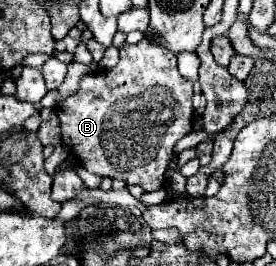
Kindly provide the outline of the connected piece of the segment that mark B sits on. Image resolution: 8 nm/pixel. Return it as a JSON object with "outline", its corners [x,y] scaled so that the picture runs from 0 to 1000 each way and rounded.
{"outline":[[[518,147],[496,169],[446,162],[438,222],[409,259],[322,274],[293,289],[286,342],[250,357],[207,395],[207,440],[221,470],[221,530],[272,575],[293,620],[351,658],[446,673],[467,695],[489,688],[518,718],[562,718],[598,695],[598,643],[627,583],[634,538],[692,492],[699,462],[699,305],[670,297],[641,267],[641,214],[547,147]]]}

